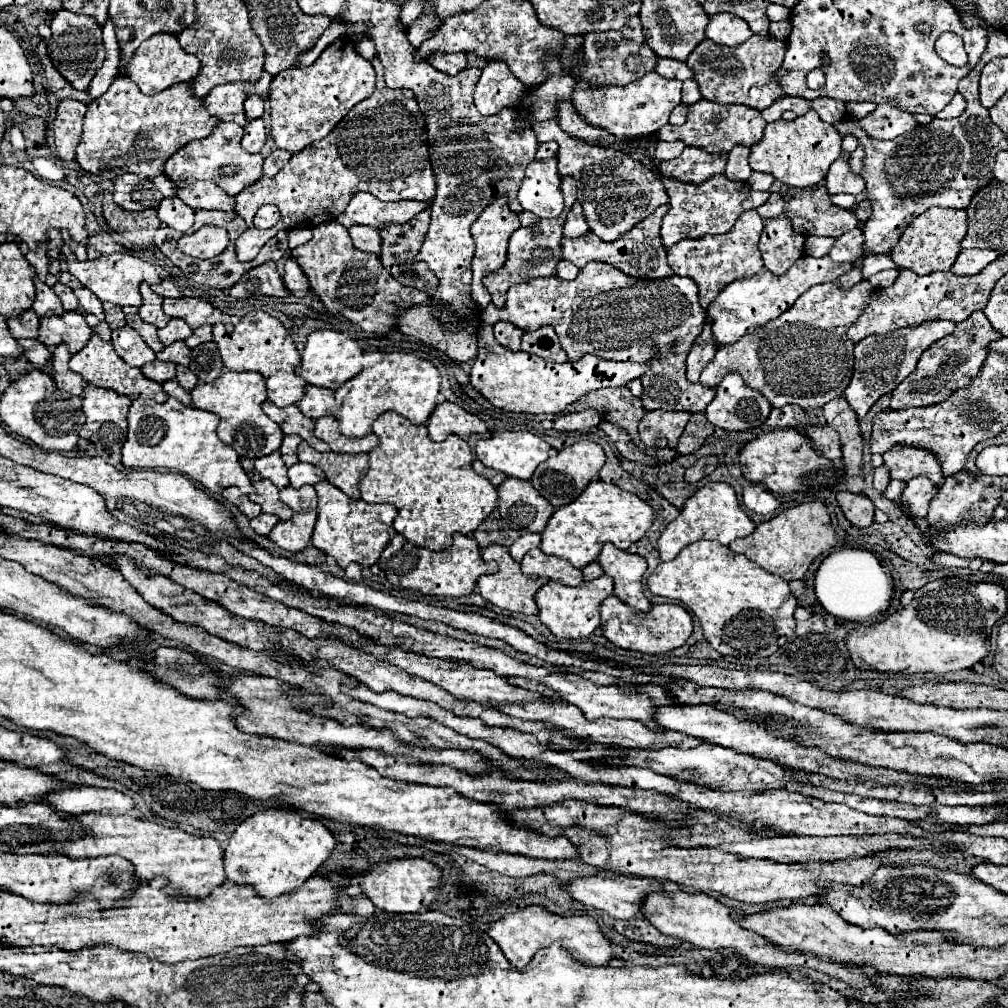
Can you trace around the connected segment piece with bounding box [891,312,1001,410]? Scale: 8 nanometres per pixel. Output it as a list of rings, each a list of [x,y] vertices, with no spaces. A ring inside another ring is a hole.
[[[973,312],[967,320],[959,322],[947,338],[941,338],[939,342],[931,344],[913,374],[909,374],[893,392],[891,392],[891,408],[893,410],[905,410],[913,406],[931,406],[947,400],[955,390],[965,388],[973,376],[979,374],[987,354],[989,354],[989,344],[993,340],[999,340],[1001,332],[995,332],[991,328],[987,316],[983,312]]]

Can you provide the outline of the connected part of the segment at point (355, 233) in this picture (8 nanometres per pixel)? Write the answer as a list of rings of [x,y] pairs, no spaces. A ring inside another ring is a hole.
[[[353,224],[347,232],[349,232],[355,248],[379,256],[379,252],[381,252],[381,238],[379,238],[377,228],[367,228],[365,224]]]

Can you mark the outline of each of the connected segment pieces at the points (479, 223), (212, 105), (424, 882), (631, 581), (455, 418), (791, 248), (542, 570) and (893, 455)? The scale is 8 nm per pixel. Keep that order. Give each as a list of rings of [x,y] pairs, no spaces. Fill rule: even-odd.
[[[499,196],[493,204],[489,204],[483,214],[475,220],[475,224],[471,226],[471,234],[473,234],[473,240],[475,240],[475,256],[473,256],[473,262],[471,262],[471,268],[473,268],[473,282],[471,282],[471,294],[477,302],[479,308],[485,308],[489,302],[491,302],[491,296],[487,292],[487,288],[483,286],[483,276],[499,270],[505,260],[507,260],[507,242],[509,242],[509,236],[519,228],[519,218],[515,212],[509,210],[507,206],[507,198],[505,196]]]
[[[263,72],[263,76],[255,82],[255,84],[239,84],[239,82],[231,82],[231,84],[221,84],[215,86],[205,98],[203,104],[207,108],[207,112],[211,112],[213,116],[217,116],[219,120],[233,120],[239,126],[245,126],[249,120],[243,112],[243,102],[247,96],[251,94],[263,94],[269,92],[269,82],[271,82],[271,74]]]
[[[403,858],[381,864],[359,876],[359,886],[373,904],[385,912],[425,912],[441,890],[443,870],[425,858]]]
[[[605,544],[599,552],[597,562],[601,564],[603,572],[615,580],[613,594],[621,602],[639,612],[651,610],[651,602],[645,598],[641,588],[641,580],[647,570],[647,562],[643,556],[619,550],[613,544]]]
[[[445,400],[431,412],[427,420],[427,432],[431,440],[441,442],[449,434],[457,434],[461,438],[467,438],[469,434],[483,434],[487,432],[487,424],[475,414],[463,410],[459,404]]]
[[[779,216],[769,220],[759,240],[759,252],[765,268],[775,276],[787,272],[795,260],[803,256],[803,242],[805,238],[791,228],[789,218]]]
[[[539,548],[527,552],[527,556],[521,560],[521,570],[529,576],[547,576],[549,580],[561,582],[565,586],[577,586],[583,582],[579,568],[573,568],[567,560],[547,556]]]
[[[907,444],[893,446],[883,454],[883,460],[883,464],[889,468],[891,478],[907,482],[915,476],[927,476],[937,488],[945,482],[939,458],[927,448]]]

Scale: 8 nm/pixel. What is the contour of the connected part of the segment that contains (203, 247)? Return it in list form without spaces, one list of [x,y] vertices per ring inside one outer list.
[[[203,226],[193,234],[185,234],[177,240],[177,248],[195,258],[213,258],[229,244],[229,234],[219,226]]]

